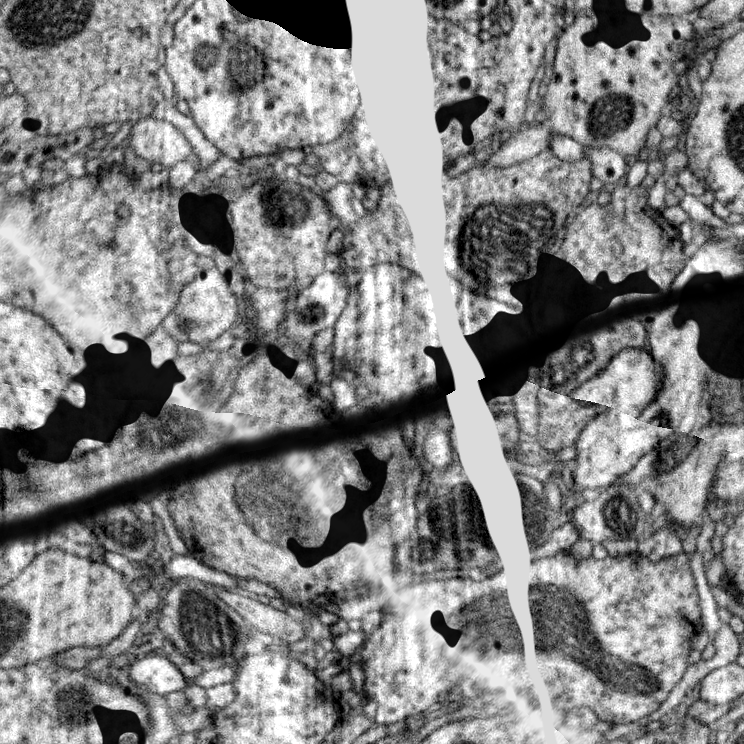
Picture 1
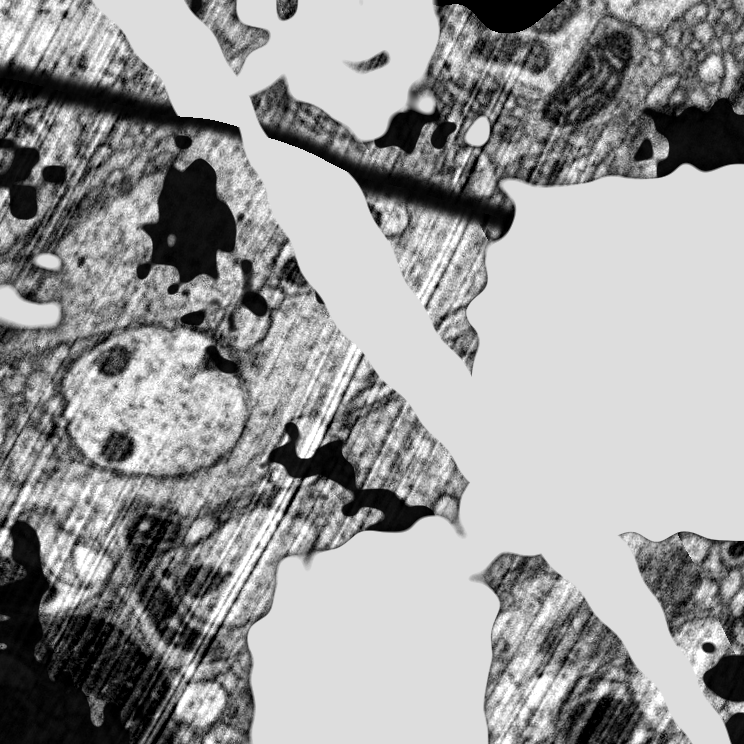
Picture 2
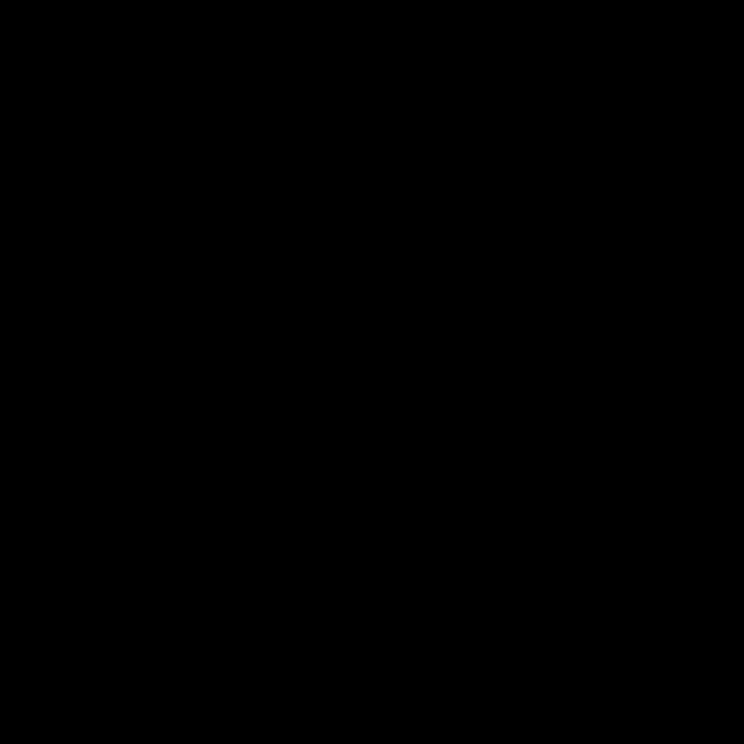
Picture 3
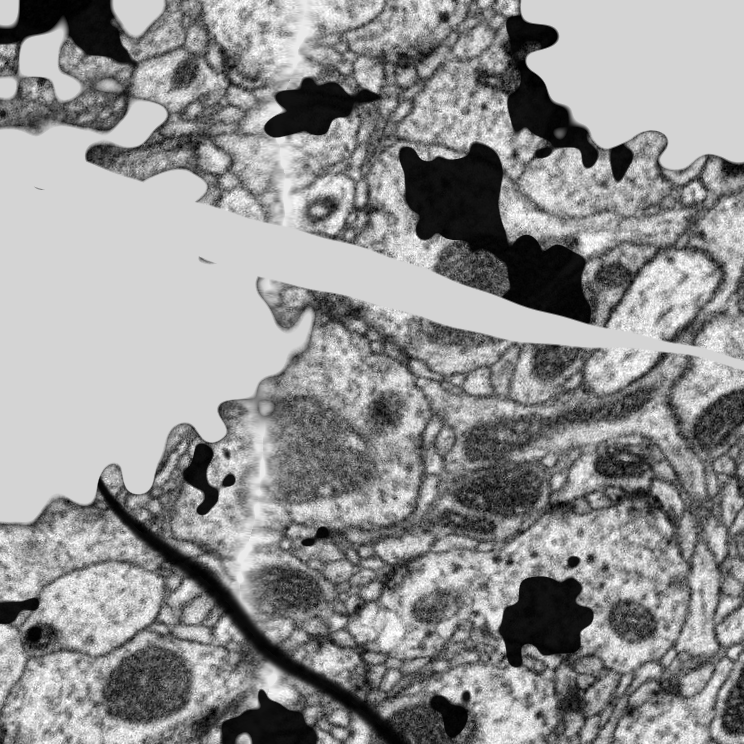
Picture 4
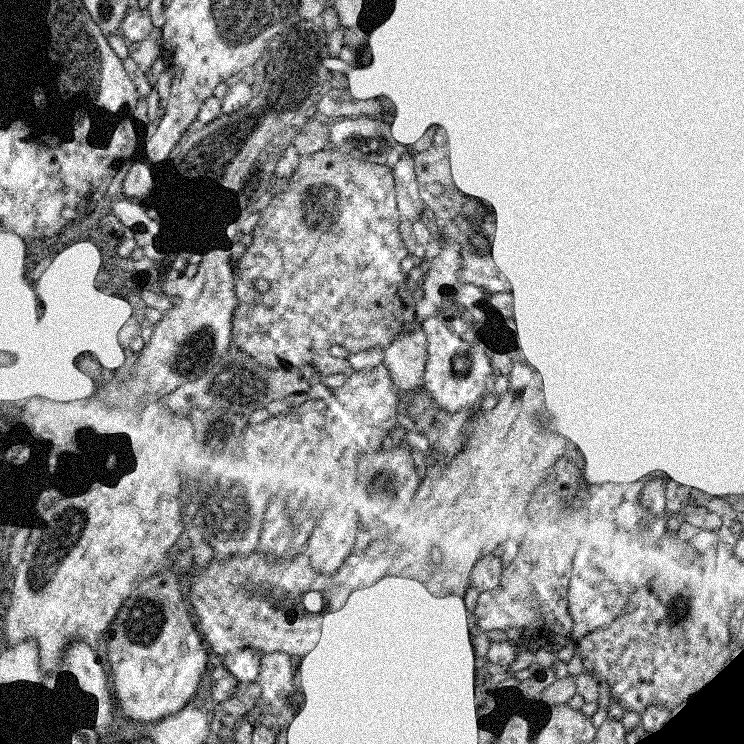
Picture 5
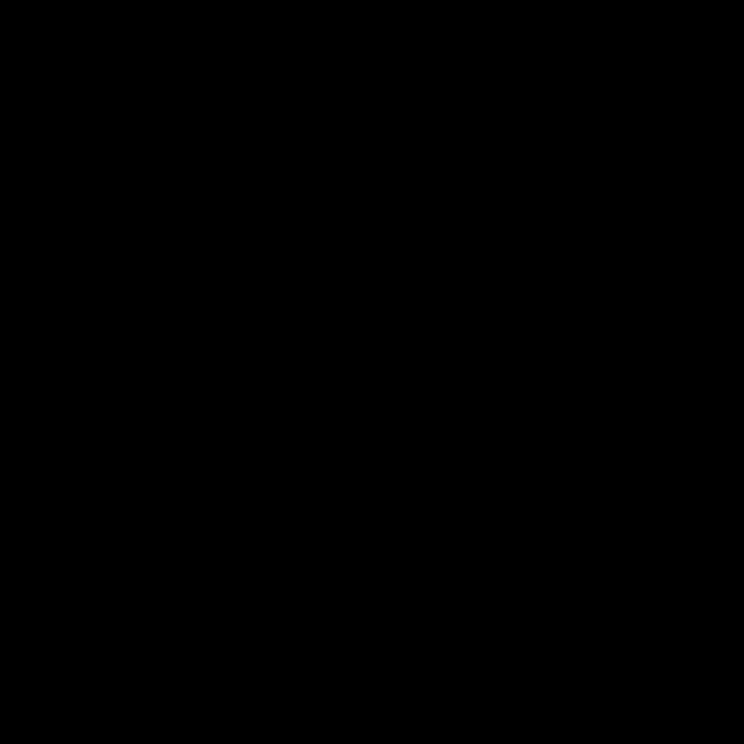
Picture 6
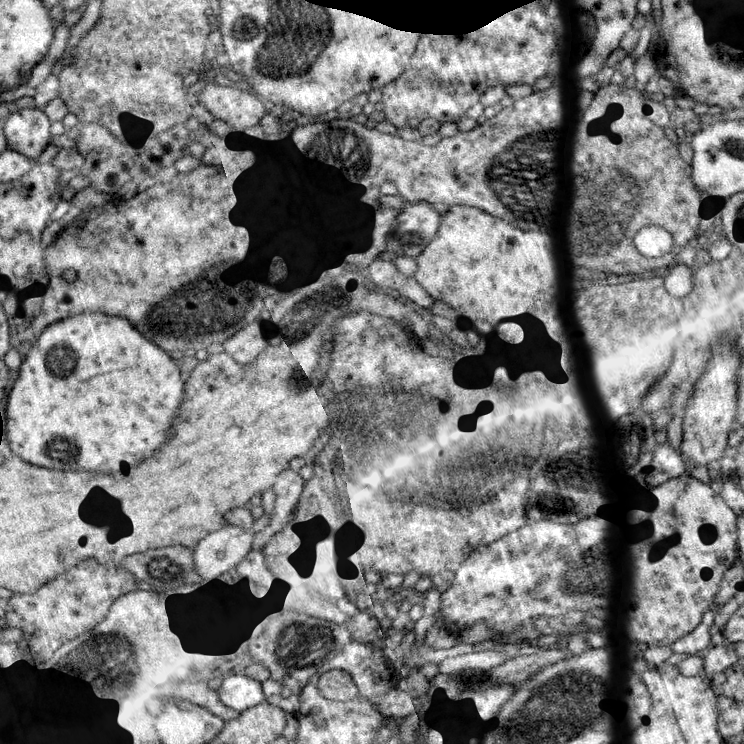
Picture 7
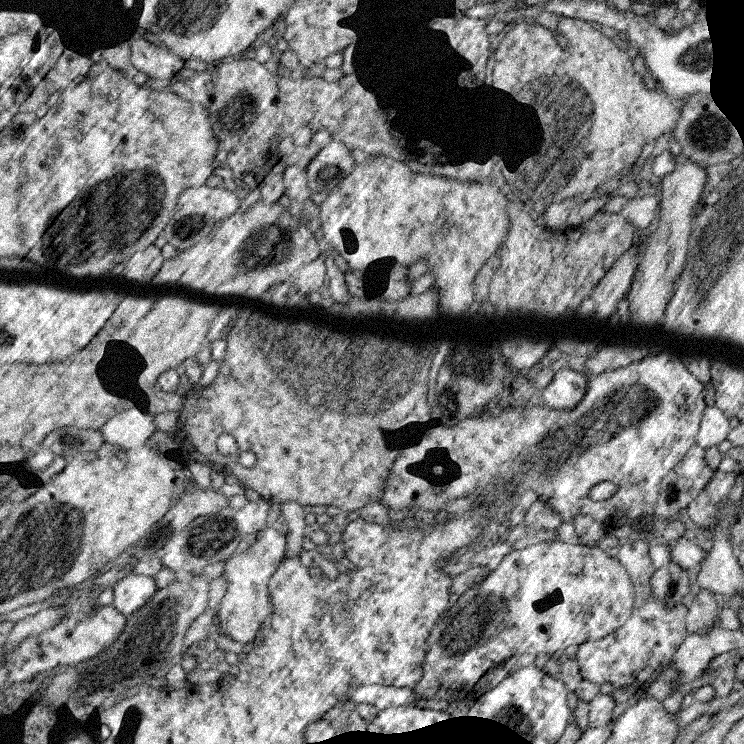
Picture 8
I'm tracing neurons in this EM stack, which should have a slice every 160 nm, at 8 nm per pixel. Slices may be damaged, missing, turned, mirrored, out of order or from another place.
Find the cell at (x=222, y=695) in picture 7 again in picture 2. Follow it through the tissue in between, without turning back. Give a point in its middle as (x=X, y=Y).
(x=200, y=705)

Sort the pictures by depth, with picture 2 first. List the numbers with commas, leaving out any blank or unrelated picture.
2, 8, 7, 1, 4, 5

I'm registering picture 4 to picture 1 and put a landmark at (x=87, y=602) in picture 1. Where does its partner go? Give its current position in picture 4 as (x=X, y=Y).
(x=135, y=586)

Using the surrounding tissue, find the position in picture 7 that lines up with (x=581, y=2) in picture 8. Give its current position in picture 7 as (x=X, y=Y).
(x=628, y=87)

